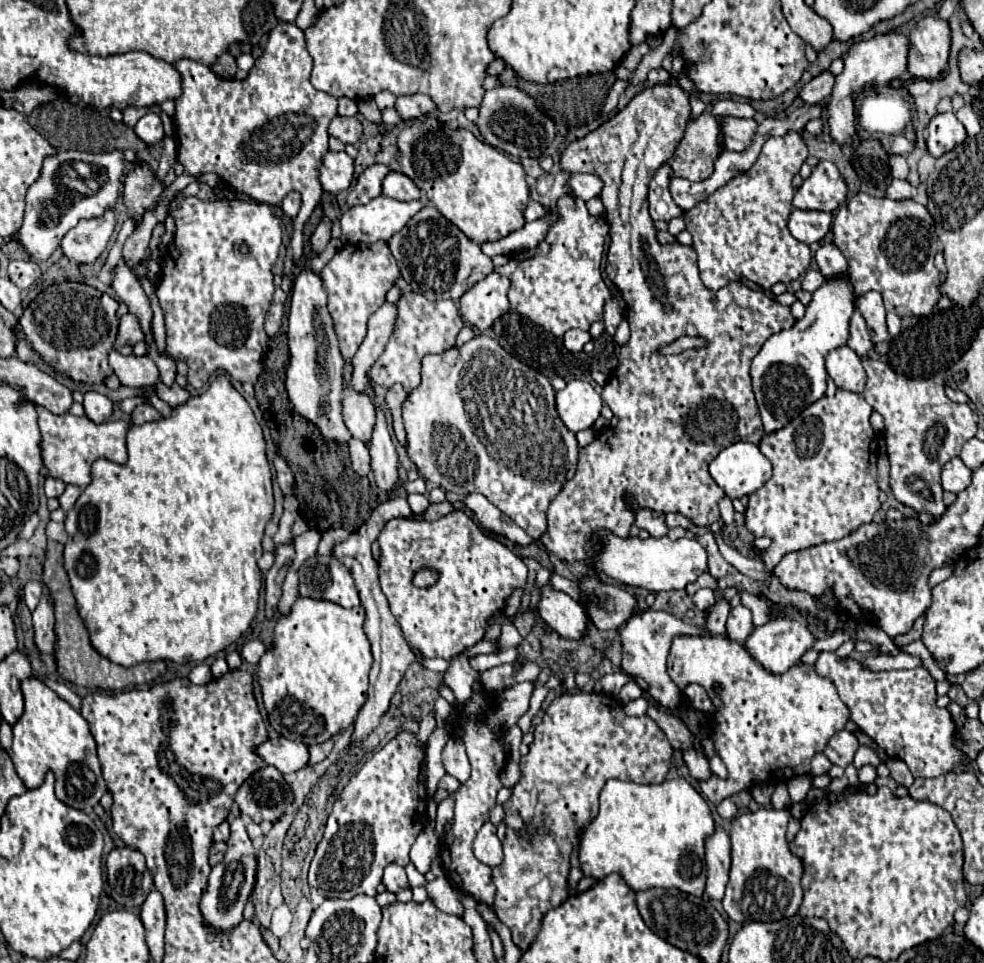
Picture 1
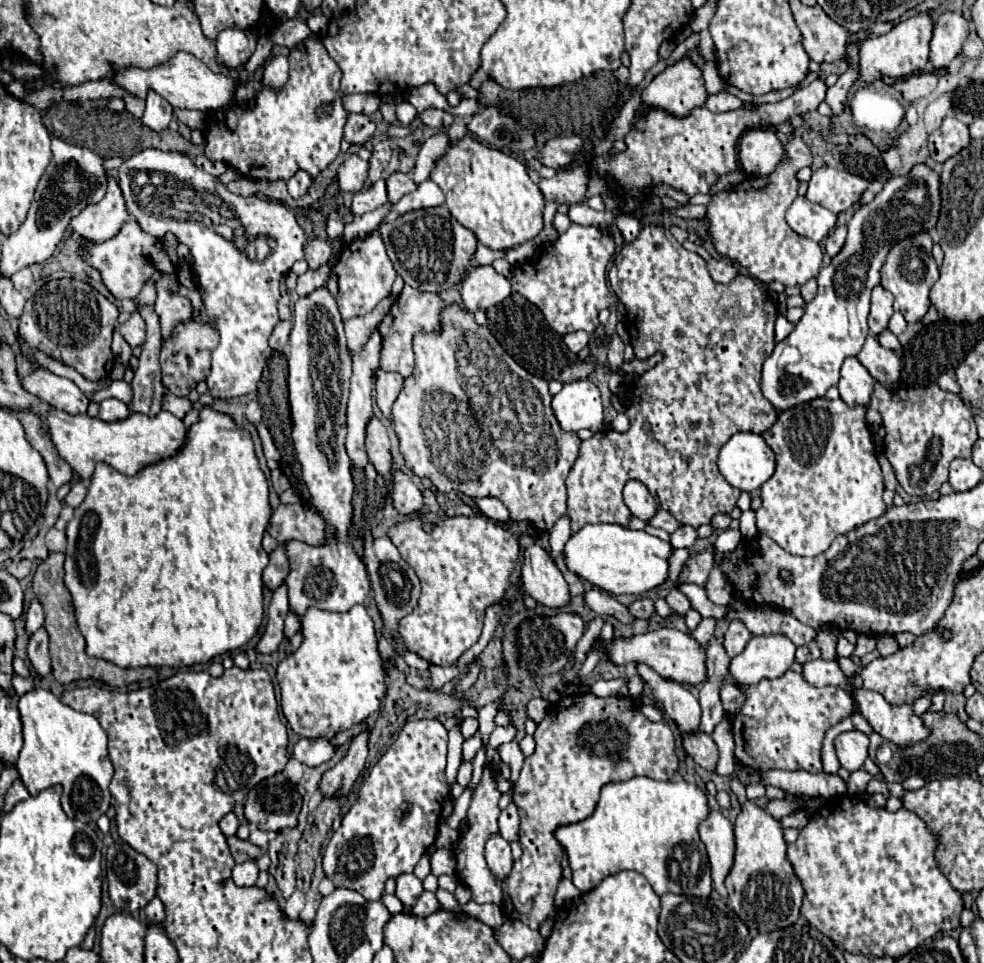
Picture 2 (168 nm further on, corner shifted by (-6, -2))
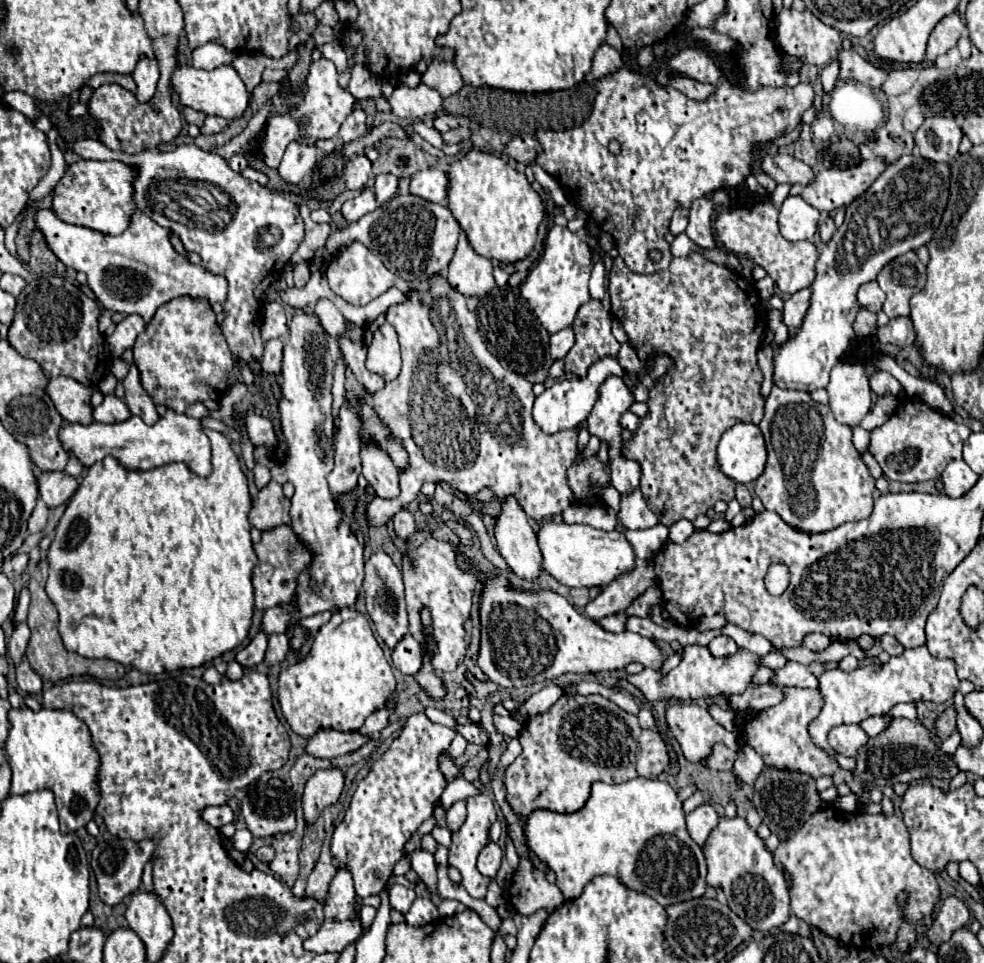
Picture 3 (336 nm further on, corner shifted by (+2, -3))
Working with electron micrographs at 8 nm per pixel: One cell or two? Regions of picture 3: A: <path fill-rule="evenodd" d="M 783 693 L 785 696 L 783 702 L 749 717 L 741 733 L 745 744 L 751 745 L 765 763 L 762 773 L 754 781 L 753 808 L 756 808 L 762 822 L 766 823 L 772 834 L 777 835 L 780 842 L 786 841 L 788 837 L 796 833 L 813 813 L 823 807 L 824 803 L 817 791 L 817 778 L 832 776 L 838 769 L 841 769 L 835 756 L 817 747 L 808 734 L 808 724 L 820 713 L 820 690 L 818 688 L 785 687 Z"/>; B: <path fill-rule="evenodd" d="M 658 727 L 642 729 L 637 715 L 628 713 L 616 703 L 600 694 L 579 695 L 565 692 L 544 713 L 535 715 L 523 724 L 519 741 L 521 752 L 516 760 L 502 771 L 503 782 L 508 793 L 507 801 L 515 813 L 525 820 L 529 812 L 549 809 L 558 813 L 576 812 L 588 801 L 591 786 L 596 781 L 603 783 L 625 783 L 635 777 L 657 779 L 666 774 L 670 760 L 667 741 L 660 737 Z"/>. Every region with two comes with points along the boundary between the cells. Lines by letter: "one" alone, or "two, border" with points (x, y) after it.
A: two, border (765, 765), (769, 764), (777, 768), (798, 769), (808, 772), (816, 778)
B: one

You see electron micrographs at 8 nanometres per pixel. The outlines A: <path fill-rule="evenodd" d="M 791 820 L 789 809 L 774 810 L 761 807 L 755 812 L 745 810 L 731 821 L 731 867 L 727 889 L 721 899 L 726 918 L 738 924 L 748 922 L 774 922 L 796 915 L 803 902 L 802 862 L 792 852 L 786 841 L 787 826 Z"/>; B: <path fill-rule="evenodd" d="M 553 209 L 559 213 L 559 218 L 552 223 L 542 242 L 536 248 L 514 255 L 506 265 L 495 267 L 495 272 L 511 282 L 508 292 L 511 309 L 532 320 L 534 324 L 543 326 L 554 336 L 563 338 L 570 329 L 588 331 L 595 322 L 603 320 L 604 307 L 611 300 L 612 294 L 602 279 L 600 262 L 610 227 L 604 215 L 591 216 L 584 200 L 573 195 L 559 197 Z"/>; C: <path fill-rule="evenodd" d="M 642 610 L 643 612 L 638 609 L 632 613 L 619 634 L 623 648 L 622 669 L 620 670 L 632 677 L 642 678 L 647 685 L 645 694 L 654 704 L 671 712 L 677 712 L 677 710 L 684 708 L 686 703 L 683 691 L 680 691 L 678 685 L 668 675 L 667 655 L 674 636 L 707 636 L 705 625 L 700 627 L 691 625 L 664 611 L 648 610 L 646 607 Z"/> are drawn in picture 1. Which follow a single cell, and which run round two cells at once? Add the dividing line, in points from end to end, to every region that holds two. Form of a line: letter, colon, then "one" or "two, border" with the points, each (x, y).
A: one
B: one
C: one

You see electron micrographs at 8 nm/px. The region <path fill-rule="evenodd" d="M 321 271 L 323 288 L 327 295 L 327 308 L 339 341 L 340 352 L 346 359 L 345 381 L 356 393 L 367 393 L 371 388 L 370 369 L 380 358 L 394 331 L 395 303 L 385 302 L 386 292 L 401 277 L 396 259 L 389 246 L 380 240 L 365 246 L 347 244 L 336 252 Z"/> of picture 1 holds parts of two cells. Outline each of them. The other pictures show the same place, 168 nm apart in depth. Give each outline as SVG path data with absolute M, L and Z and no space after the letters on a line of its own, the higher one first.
M380 240L365 246L347 244L336 252L321 271L323 288L327 295L327 308L339 341L340 352L346 359L344 368L345 381L352 373L352 356L358 351L367 334L367 322L370 316L385 304L386 292L393 288L395 281L401 277L396 259L389 246Z
M385 302L368 319L367 334L351 360L352 373L348 383L354 392L367 393L367 389L371 388L370 369L384 352L394 331L396 311L395 303Z

